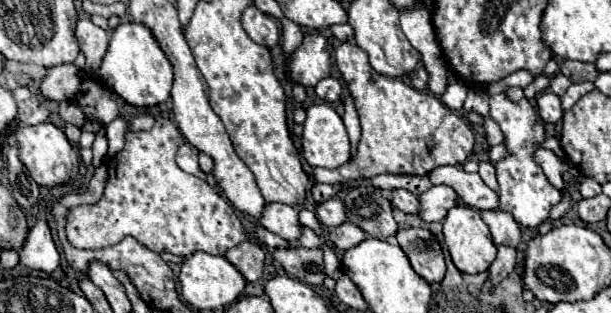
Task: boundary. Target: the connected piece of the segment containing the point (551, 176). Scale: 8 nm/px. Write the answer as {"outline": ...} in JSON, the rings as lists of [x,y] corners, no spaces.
{"outline":[[[537,149],[535,153],[533,153],[533,159],[537,161],[537,165],[543,169],[543,173],[545,173],[545,177],[549,179],[549,183],[553,185],[553,187],[557,187],[557,189],[563,189],[563,173],[571,167],[567,161],[561,161],[553,151],[549,151],[549,149]]]}

